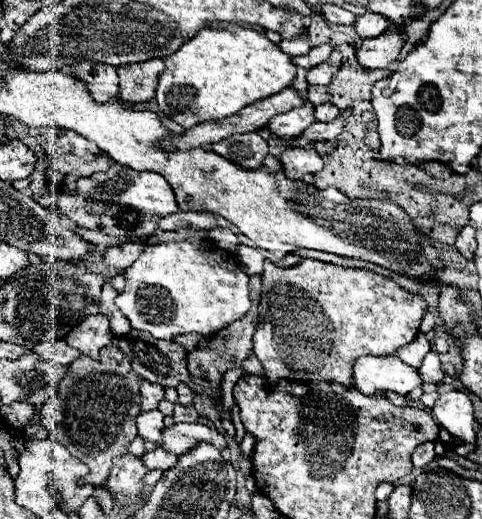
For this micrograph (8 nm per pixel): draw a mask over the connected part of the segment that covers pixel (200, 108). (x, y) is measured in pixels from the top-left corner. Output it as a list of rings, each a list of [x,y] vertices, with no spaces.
[[[235,24],[197,32],[163,62],[165,70],[159,76],[155,100],[159,110],[183,128],[237,114],[245,106],[291,86],[297,74],[291,58],[267,36]]]

